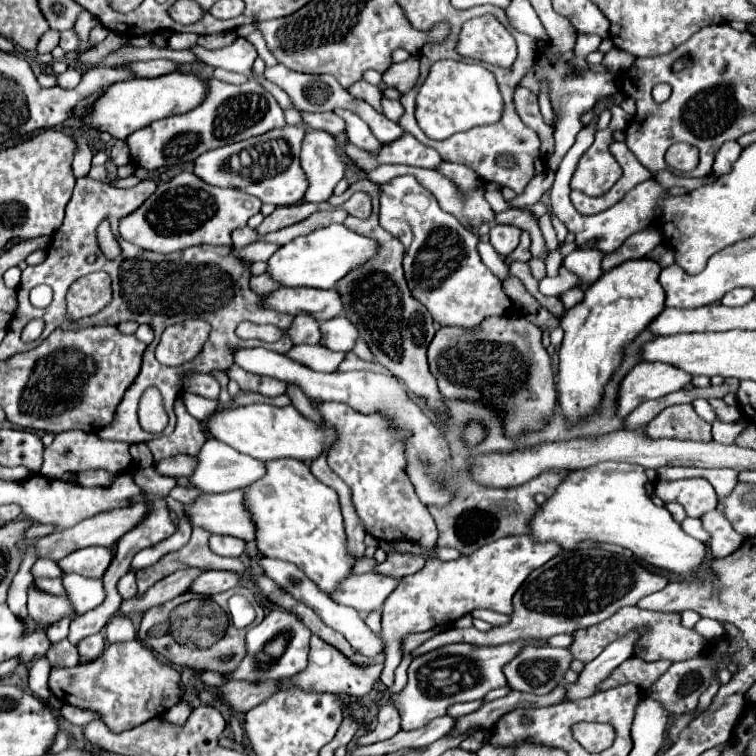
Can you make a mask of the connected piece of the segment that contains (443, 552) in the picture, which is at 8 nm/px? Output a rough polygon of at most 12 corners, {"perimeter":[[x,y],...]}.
{"perimeter":[[437,547],[432,556],[443,561],[459,559],[455,548]]}

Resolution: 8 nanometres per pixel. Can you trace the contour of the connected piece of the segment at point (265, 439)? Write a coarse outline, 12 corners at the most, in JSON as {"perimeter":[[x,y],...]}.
{"perimeter":[[295,407],[219,409],[207,433],[243,455],[313,461],[335,431]]}

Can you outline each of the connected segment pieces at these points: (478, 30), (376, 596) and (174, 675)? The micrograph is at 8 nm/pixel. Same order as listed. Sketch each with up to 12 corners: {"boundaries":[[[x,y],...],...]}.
{"boundaries":[[[493,17],[471,19],[457,51],[507,69],[515,39]],[[349,575],[329,593],[361,615],[379,611],[397,579]],[[141,641],[53,669],[49,689],[113,733],[183,697],[179,671]]]}

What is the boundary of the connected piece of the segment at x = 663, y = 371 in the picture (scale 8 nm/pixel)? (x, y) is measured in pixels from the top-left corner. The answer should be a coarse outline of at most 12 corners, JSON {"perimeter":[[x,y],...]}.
{"perimeter":[[637,363],[619,383],[617,417],[683,389],[691,375]]}

